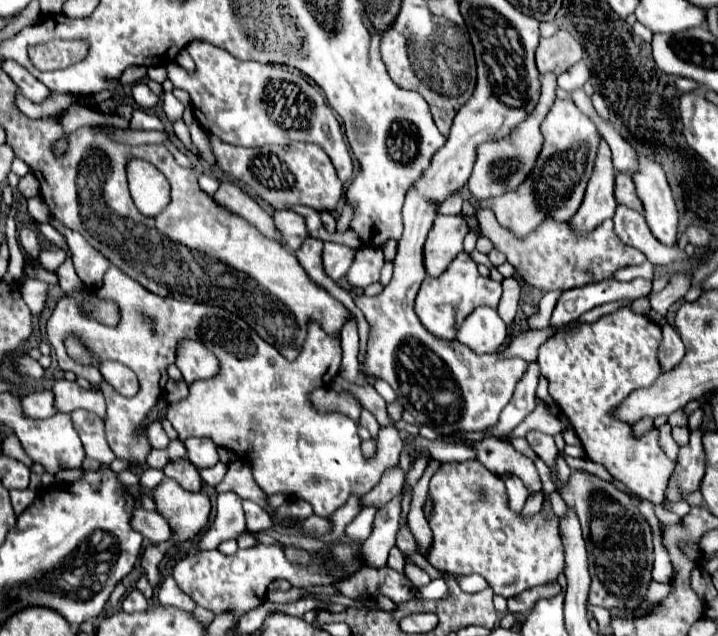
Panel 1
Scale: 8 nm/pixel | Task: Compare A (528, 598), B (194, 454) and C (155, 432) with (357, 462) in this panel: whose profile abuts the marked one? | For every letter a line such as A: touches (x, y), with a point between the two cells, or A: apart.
A: apart
B: touches (202, 437)
C: touches (147, 436)

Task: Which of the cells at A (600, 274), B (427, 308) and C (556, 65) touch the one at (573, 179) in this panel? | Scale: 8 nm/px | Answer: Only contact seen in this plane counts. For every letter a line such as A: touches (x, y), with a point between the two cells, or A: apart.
A: touches (513, 230)
B: apart
C: apart

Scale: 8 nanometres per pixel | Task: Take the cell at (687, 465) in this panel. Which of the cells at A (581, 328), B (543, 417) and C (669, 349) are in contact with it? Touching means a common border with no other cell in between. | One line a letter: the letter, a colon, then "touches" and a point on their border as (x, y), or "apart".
A: touches (670, 478)
B: apart
C: apart

